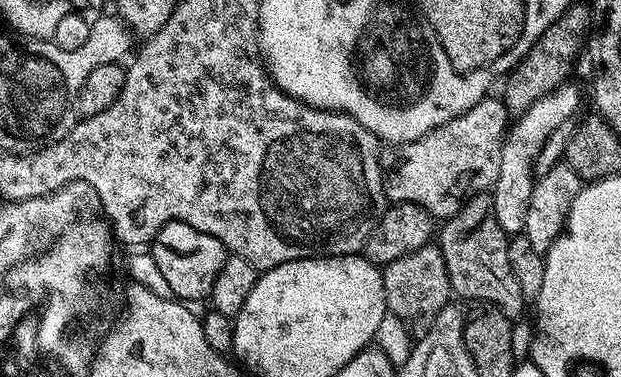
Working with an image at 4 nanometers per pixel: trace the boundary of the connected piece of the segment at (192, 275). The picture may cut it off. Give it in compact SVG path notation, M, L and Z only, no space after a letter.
M172 220L167 222L155 234L151 245L151 253L155 266L163 274L164 280L174 292L176 299L199 299L204 301L213 289L219 270L223 270L227 253L219 238L211 238L211 234L203 234L203 230L195 230L195 226L187 226L187 222Z

